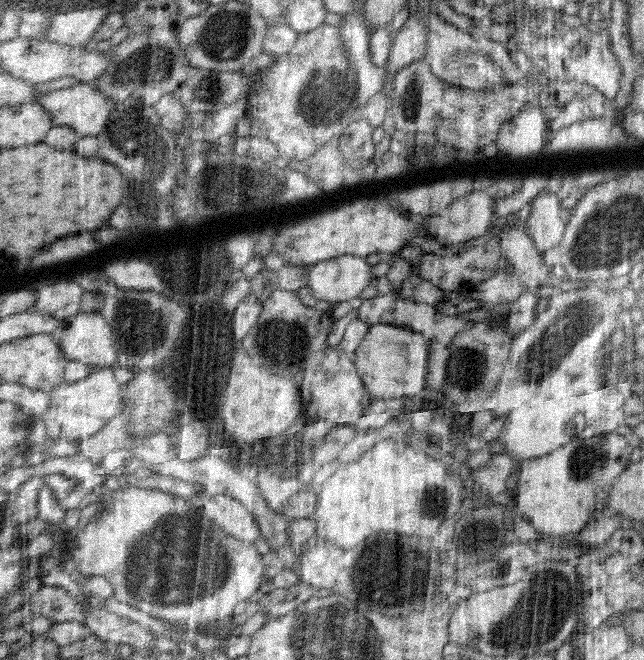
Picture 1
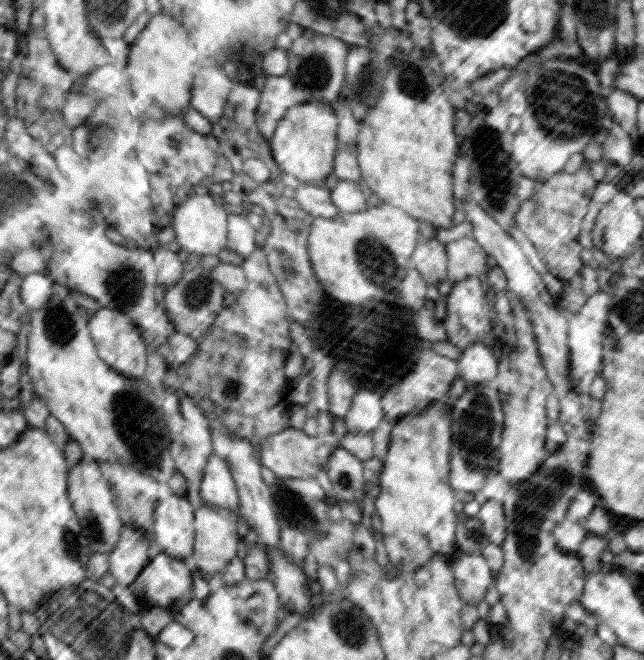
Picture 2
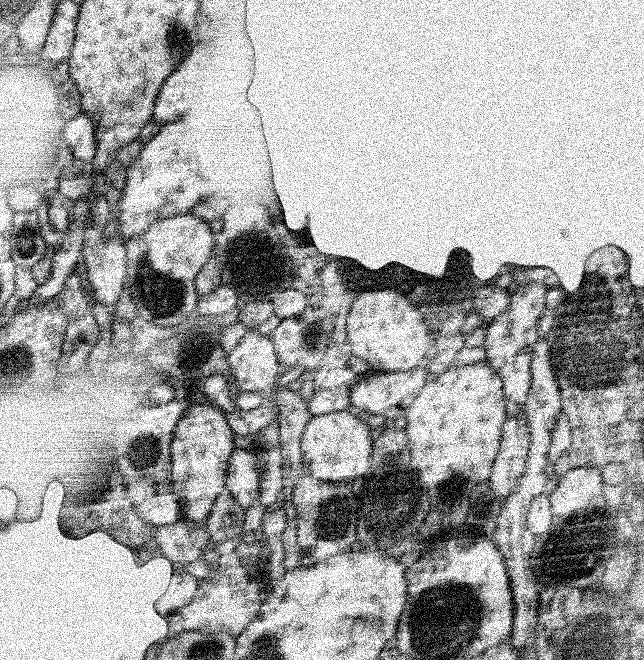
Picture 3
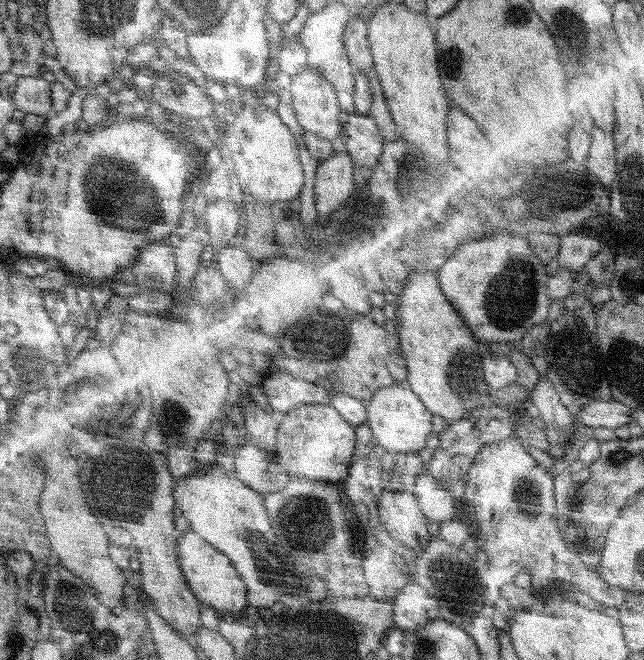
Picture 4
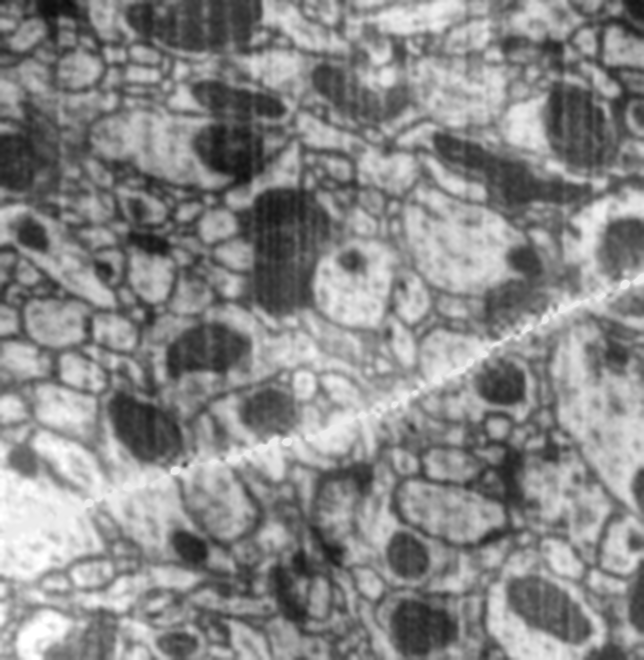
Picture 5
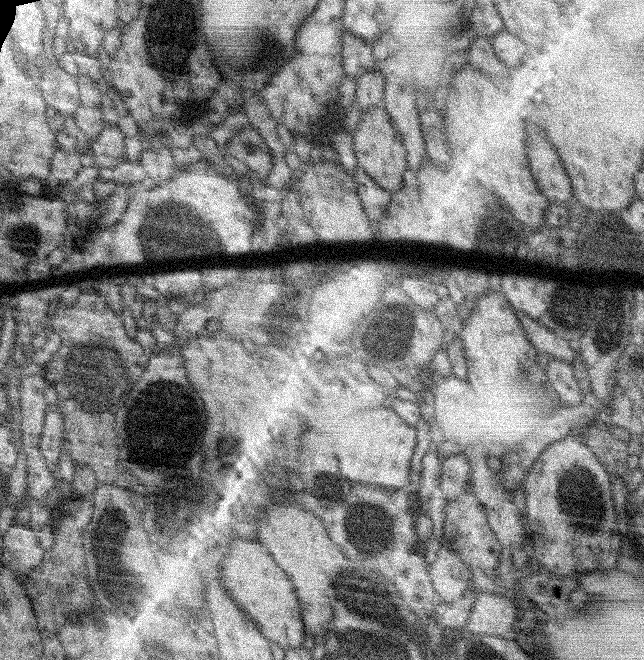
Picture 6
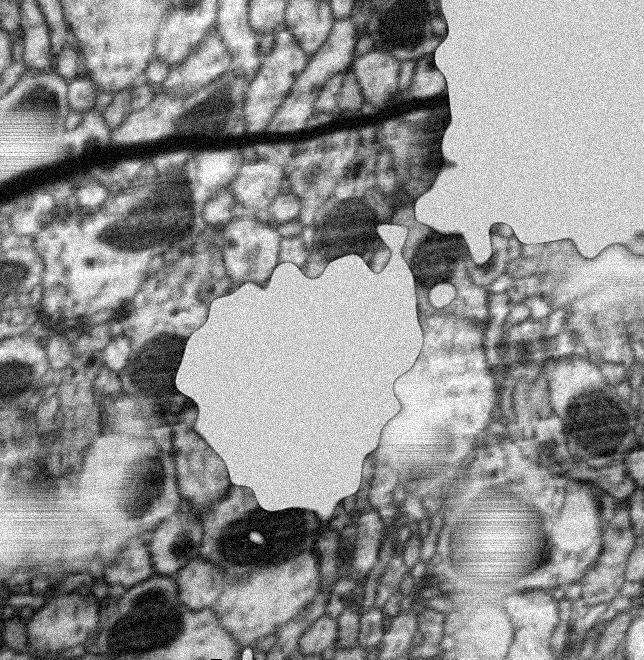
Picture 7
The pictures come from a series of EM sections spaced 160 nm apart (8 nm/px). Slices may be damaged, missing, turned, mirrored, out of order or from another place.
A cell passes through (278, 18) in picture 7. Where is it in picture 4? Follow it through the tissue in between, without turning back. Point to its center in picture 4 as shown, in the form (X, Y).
(363, 139)

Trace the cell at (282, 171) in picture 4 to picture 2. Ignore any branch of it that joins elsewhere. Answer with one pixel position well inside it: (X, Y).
(290, 454)

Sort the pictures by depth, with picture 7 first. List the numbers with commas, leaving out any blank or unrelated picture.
7, 2, 5, 3, 1, 6, 4

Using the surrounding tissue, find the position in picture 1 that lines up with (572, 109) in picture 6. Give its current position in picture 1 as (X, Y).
(22, 226)

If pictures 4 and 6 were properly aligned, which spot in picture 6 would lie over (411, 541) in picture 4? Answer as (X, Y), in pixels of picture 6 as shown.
(473, 555)

